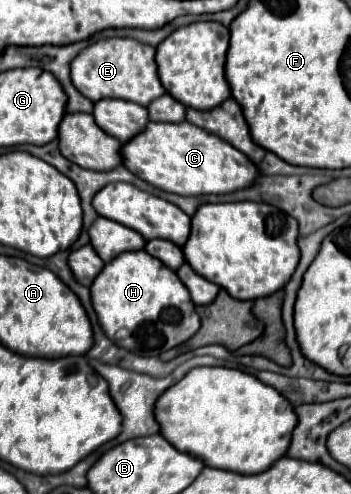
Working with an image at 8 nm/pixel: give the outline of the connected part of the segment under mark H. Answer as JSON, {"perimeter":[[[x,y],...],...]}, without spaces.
{"perimeter":[[[145,250],[123,252],[107,262],[91,286],[91,302],[109,340],[137,356],[167,352],[199,330],[199,316],[185,284]]]}

